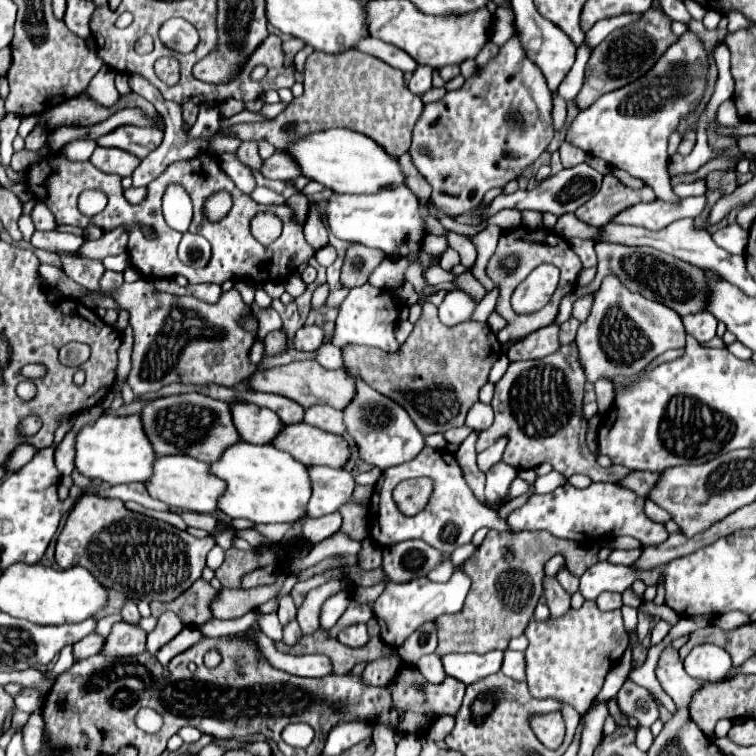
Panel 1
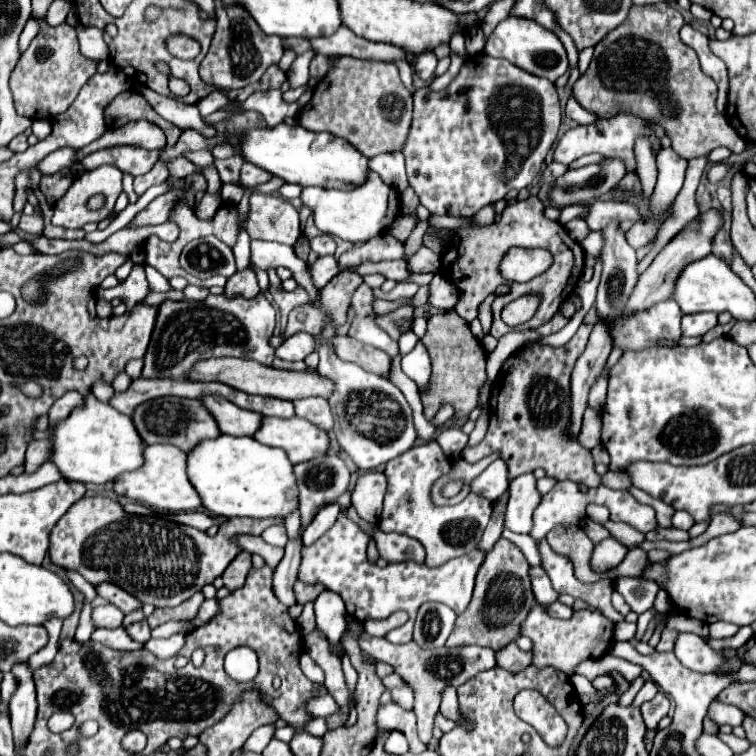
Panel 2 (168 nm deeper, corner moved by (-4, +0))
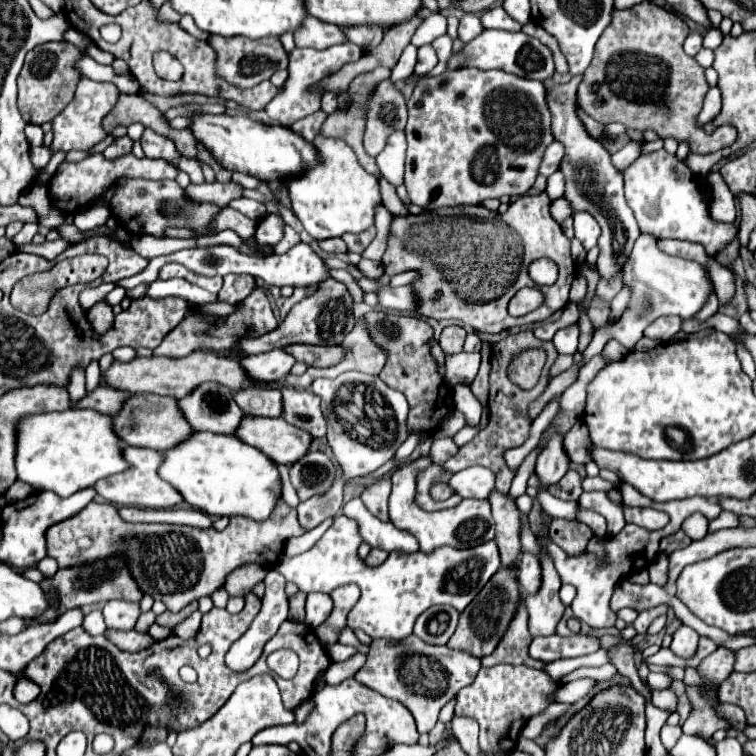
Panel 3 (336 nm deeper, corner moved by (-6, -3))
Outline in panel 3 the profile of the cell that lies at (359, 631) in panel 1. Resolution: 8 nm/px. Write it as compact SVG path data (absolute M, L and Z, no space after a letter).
M409 635L399 643L389 639L373 639L369 645L367 661L355 673L355 679L361 685L379 691L385 697L401 701L415 717L417 731L427 733L437 723L441 707L453 695L457 695L459 689L471 685L479 669L479 659L465 651L453 651L445 645L429 645L421 641L417 635Z

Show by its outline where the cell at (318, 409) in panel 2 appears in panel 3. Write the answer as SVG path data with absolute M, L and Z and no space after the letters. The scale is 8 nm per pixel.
M281 387L283 393L283 419L293 427L301 427L313 439L325 437L327 423L319 407L319 397L311 389L295 389L295 387Z

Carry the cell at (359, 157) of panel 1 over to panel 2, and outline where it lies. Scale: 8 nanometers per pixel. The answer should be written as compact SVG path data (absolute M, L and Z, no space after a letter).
M277 124L275 128L253 130L243 138L241 148L247 162L299 186L357 188L357 184L365 184L369 170L369 158L357 152L357 148L353 148L347 140L329 132L309 132L303 126Z

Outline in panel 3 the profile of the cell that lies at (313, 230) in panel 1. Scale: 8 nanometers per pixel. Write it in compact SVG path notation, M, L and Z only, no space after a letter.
M327 239L327 241L321 241L319 247L321 247L325 253L335 253L335 255L347 253L347 245L345 245L343 239Z

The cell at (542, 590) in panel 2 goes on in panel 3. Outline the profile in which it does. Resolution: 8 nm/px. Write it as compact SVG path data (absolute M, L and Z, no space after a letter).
M529 551L521 553L517 579L519 579L519 587L521 587L521 591L525 595L537 593L537 589L541 585L541 565L539 565L539 559L535 555L531 555Z

